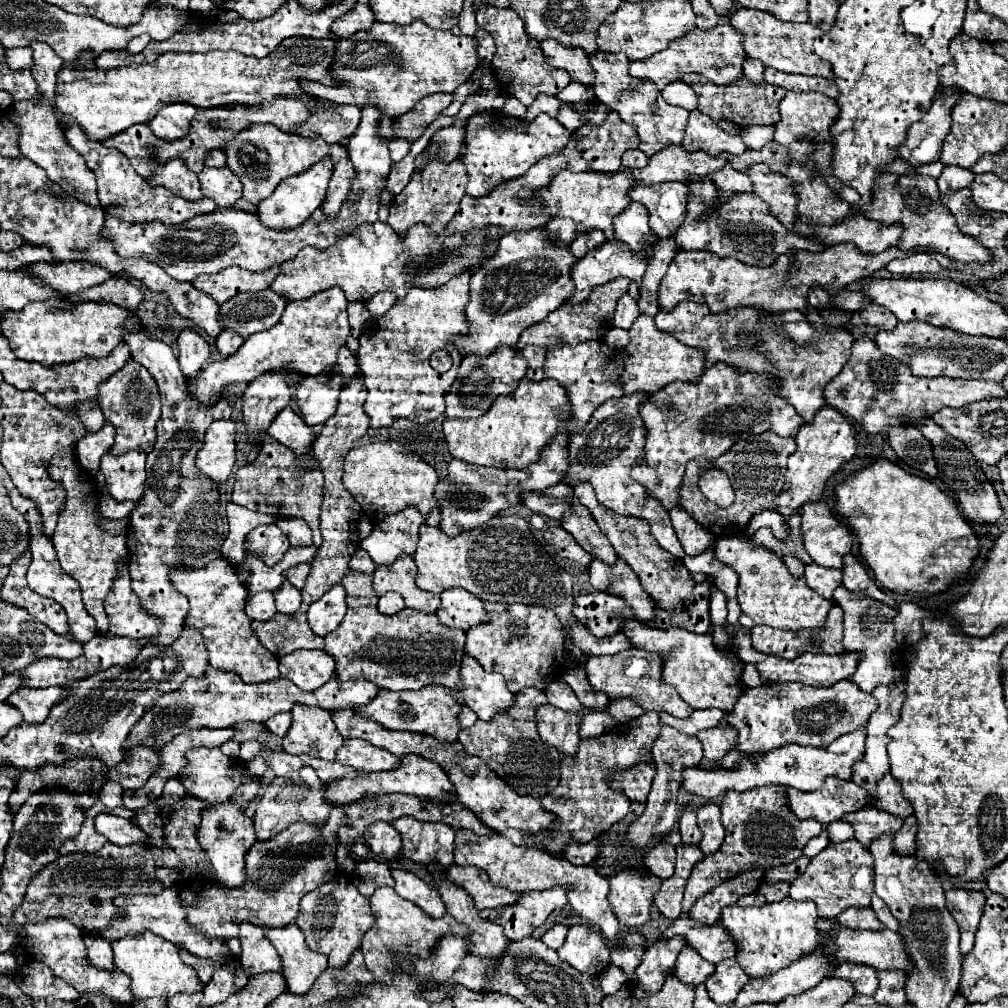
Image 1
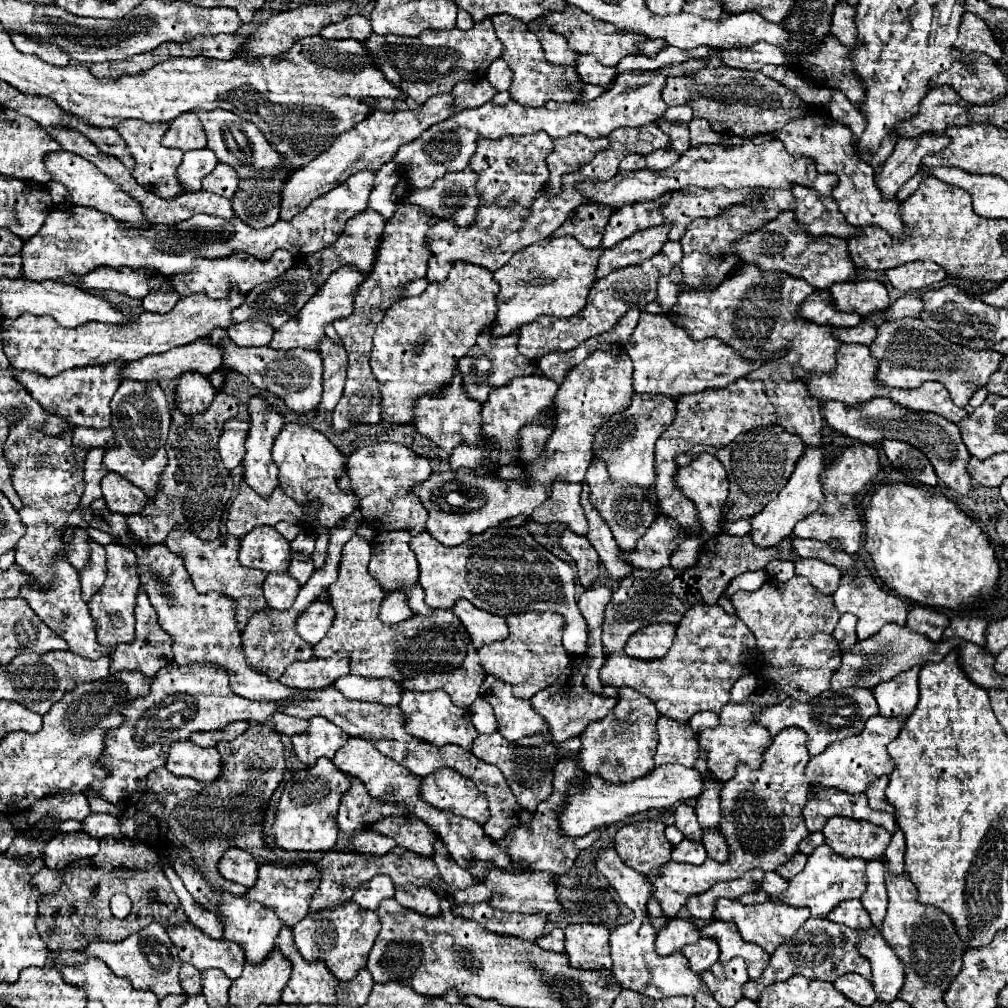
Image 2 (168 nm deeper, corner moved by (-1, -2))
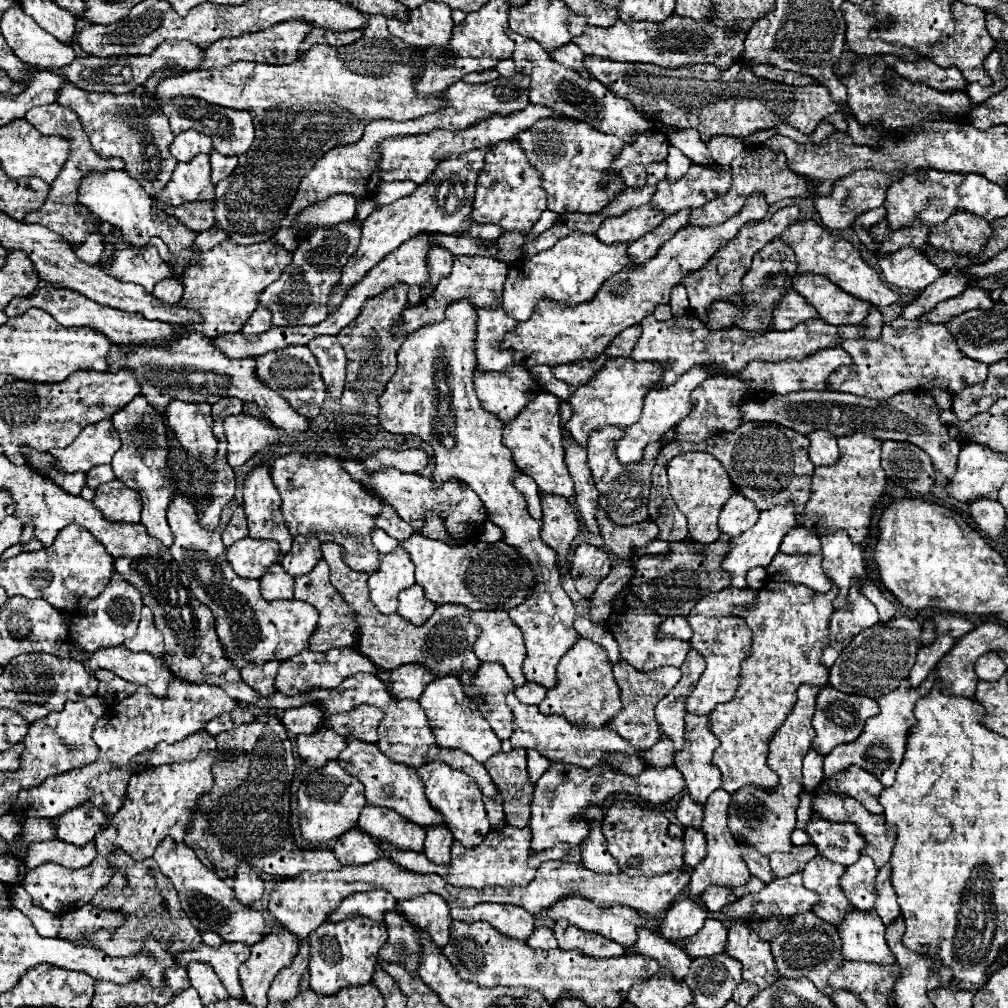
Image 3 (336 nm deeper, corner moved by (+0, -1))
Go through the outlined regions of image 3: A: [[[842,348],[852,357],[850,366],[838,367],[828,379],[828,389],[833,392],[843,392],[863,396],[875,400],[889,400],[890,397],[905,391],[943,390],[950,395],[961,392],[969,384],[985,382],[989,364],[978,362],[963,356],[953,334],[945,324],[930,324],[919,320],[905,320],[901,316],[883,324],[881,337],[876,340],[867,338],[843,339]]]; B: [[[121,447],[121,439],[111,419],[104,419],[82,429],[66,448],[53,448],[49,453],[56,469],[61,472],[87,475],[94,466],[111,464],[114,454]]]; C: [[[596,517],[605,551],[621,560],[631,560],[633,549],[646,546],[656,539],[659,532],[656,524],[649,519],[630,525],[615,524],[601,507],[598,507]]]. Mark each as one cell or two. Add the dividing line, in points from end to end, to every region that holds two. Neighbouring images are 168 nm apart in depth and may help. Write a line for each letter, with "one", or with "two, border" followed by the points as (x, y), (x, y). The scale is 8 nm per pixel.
A: one
B: one
C: one

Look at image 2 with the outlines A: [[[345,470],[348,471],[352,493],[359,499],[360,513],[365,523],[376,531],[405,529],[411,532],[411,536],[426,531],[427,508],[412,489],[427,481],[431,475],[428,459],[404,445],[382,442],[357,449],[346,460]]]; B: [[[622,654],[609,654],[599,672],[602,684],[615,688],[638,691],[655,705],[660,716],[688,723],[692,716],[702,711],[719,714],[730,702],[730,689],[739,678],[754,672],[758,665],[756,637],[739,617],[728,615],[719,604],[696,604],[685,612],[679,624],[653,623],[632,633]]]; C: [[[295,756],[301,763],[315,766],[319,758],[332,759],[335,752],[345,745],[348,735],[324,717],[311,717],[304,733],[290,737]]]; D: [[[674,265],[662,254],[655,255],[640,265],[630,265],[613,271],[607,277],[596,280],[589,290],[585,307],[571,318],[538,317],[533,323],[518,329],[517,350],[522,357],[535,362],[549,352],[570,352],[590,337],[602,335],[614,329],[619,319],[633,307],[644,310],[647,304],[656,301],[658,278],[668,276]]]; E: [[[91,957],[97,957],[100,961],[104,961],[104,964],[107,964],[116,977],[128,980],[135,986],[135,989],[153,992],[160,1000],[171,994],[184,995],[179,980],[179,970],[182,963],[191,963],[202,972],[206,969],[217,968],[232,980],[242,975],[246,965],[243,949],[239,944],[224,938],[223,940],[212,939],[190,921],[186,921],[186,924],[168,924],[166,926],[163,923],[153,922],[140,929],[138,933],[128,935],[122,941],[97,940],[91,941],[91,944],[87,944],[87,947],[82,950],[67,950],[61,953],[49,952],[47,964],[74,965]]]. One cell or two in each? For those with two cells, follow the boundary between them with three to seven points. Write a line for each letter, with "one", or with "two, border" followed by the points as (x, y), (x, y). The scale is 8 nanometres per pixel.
A: one
B: two, border (676, 624), (671, 644), (667, 651), (659, 658), (643, 659), (623, 653)
C: one
D: one
E: two, border (166, 926), (166, 933), (182, 962)

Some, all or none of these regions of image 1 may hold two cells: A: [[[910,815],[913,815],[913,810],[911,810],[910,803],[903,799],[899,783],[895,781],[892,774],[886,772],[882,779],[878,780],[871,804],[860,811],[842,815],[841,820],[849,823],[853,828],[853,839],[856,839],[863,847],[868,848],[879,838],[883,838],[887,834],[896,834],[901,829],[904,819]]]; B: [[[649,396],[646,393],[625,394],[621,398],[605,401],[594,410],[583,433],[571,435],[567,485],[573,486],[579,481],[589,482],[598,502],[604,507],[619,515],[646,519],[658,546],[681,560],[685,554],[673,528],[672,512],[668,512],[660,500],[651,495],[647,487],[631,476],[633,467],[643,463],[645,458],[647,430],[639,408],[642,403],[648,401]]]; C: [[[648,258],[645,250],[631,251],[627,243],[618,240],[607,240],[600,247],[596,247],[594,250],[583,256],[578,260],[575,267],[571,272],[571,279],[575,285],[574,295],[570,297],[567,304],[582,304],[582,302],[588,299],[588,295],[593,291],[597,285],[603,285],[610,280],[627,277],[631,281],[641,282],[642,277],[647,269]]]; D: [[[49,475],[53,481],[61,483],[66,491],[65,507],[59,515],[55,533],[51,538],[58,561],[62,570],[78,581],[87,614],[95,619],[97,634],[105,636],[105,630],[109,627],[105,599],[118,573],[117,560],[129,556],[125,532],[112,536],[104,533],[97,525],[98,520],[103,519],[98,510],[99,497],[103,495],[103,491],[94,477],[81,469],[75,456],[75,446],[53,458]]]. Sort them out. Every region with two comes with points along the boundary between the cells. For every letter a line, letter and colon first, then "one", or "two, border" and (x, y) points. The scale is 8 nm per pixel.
A: two, border (870, 804), (887, 813), (903, 819)
B: one
C: one
D: one

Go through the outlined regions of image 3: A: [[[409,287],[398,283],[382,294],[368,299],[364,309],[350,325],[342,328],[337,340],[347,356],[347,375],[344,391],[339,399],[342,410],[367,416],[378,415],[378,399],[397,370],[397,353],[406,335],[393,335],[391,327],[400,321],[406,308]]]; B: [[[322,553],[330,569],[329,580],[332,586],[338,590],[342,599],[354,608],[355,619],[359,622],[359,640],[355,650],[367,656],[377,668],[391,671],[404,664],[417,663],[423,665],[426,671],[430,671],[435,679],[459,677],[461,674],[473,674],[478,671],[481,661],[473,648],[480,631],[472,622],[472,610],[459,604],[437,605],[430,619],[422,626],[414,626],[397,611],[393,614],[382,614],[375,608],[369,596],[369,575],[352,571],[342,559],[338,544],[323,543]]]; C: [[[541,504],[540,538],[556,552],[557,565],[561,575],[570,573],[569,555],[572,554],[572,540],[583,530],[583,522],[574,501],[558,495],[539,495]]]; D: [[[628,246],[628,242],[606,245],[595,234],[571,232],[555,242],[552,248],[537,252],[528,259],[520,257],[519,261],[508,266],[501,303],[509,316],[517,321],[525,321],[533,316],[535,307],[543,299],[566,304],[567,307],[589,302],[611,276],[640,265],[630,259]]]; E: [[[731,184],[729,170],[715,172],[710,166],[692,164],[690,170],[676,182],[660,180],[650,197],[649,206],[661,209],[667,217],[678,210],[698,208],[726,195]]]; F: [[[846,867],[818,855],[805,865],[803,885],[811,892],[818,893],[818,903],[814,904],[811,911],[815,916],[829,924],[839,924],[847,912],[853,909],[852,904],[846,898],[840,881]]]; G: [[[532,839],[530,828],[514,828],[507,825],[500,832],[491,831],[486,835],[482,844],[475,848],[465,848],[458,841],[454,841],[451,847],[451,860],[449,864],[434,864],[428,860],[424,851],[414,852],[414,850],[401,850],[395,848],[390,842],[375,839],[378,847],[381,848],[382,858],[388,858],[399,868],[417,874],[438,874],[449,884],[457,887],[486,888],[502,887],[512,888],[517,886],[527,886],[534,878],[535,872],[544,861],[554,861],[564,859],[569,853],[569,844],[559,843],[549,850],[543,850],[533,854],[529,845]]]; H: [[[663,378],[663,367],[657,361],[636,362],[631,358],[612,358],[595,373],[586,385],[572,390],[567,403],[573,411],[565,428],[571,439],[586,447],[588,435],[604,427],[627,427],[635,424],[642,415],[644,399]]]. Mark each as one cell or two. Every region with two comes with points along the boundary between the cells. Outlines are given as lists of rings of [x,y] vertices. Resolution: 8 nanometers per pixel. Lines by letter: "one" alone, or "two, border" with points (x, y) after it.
A: one
B: one
C: one
D: one
E: one
F: one
G: one
H: one

